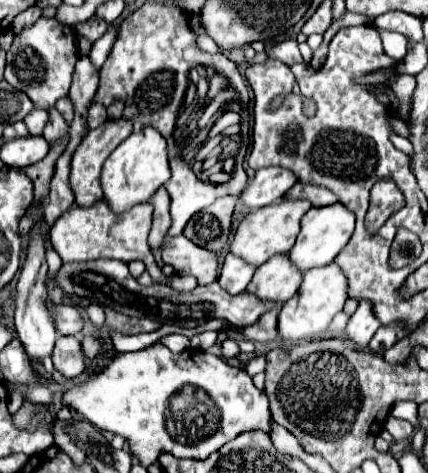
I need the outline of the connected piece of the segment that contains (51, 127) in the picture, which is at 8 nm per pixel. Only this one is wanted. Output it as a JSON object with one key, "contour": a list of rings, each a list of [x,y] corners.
{"contour":[[[49,109],[49,115],[51,115],[51,119],[49,119],[49,123],[47,123],[45,131],[43,131],[43,137],[45,137],[49,143],[55,143],[55,141],[59,141],[59,139],[63,139],[63,137],[67,135],[69,125],[67,125],[65,119],[57,113],[57,109]]]}

